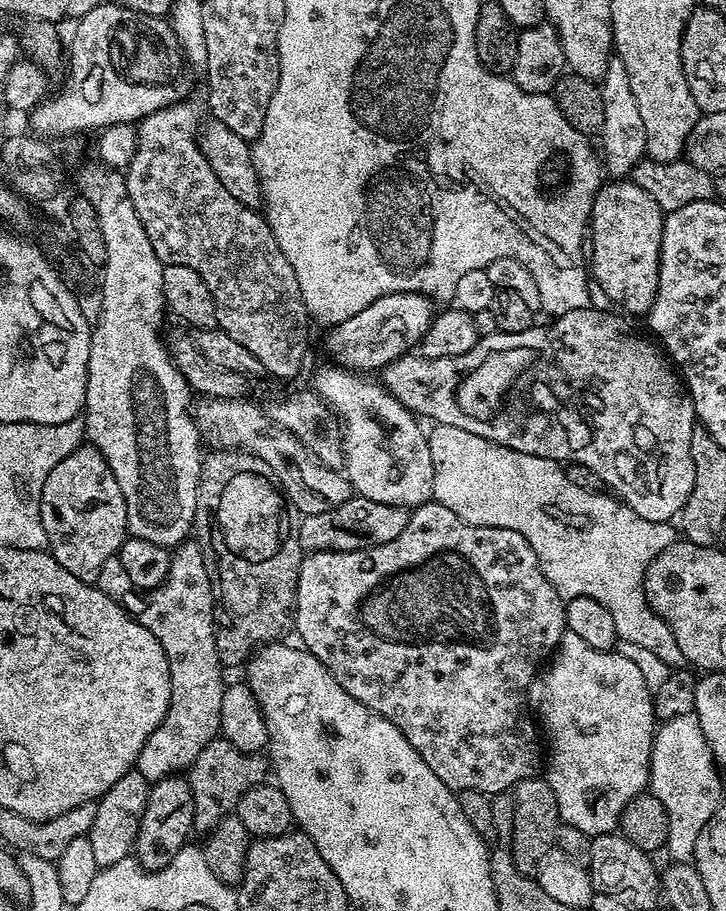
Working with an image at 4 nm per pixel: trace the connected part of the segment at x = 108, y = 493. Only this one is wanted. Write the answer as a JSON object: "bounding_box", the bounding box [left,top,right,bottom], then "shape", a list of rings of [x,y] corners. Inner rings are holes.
{"bounding_box":[40,443,130,584],"shape":[[[90,443],[76,447],[46,477],[46,486],[42,486],[40,499],[42,514],[42,530],[46,530],[48,539],[47,551],[62,566],[62,570],[70,570],[74,578],[87,584],[95,584],[98,574],[102,574],[102,566],[106,558],[116,556],[130,533],[126,522],[126,498],[122,498],[122,490],[118,487],[118,478],[110,470],[106,458]]]}

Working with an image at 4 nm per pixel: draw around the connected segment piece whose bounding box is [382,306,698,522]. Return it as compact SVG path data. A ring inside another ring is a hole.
M589 306L582 310L570 310L564 316L555 317L551 322L548 322L552 324L546 325L545 328L533 326L518 334L496 331L489 336L481 336L480 341L473 348L466 350L466 354L458 354L458 358L425 360L419 354L402 356L382 369L382 383L391 396L398 398L398 402L402 402L402 406L406 406L411 412L415 412L417 417L423 418L425 421L427 421L426 419L432 420L433 425L454 426L460 430L466 430L470 434L478 435L479 438L500 443L504 447L509 447L510 450L522 454L534 454L538 458L552 459L557 462L581 463L583 466L588 466L590 470L594 470L601 485L611 489L619 499L634 510L634 514L638 514L642 518L650 518L650 522L671 521L673 518L679 517L686 498L690 498L690 490L694 490L694 458L690 458L690 438L698 426L698 421L692 405L692 398L678 383L677 373L674 371L673 365L666 359L665 353L647 335L644 335L645 337L635 336L628 329L623 315L620 315L621 317L611 316L610 313L603 312L602 309L596 307Z

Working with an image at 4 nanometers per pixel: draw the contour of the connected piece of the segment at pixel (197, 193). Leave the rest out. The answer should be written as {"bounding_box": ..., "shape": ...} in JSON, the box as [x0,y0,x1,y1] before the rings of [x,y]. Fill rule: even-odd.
{"bounding_box":[124,102,310,380],"shape":[[[181,102],[152,112],[135,125],[136,149],[126,165],[124,176],[128,197],[130,202],[134,202],[134,210],[138,212],[161,264],[190,266],[190,270],[198,270],[198,274],[202,274],[202,282],[206,282],[206,290],[210,290],[216,303],[218,327],[240,345],[246,346],[246,350],[262,362],[267,375],[292,380],[299,374],[304,355],[308,352],[310,325],[298,278],[294,278],[294,266],[286,262],[286,254],[282,254],[267,219],[257,209],[238,202],[238,198],[234,198],[226,191],[226,186],[218,182],[218,174],[214,174],[200,149],[199,120],[192,102]]]}

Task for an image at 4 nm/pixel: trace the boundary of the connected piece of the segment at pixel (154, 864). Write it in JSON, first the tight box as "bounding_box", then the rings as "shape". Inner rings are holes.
{"bounding_box":[134,775,195,870],"shape":[[[174,775],[167,776],[165,780],[155,781],[149,787],[146,810],[138,826],[134,856],[139,861],[140,867],[157,870],[170,863],[180,848],[189,843],[188,835],[193,835],[195,813],[194,794],[187,779]]]}

